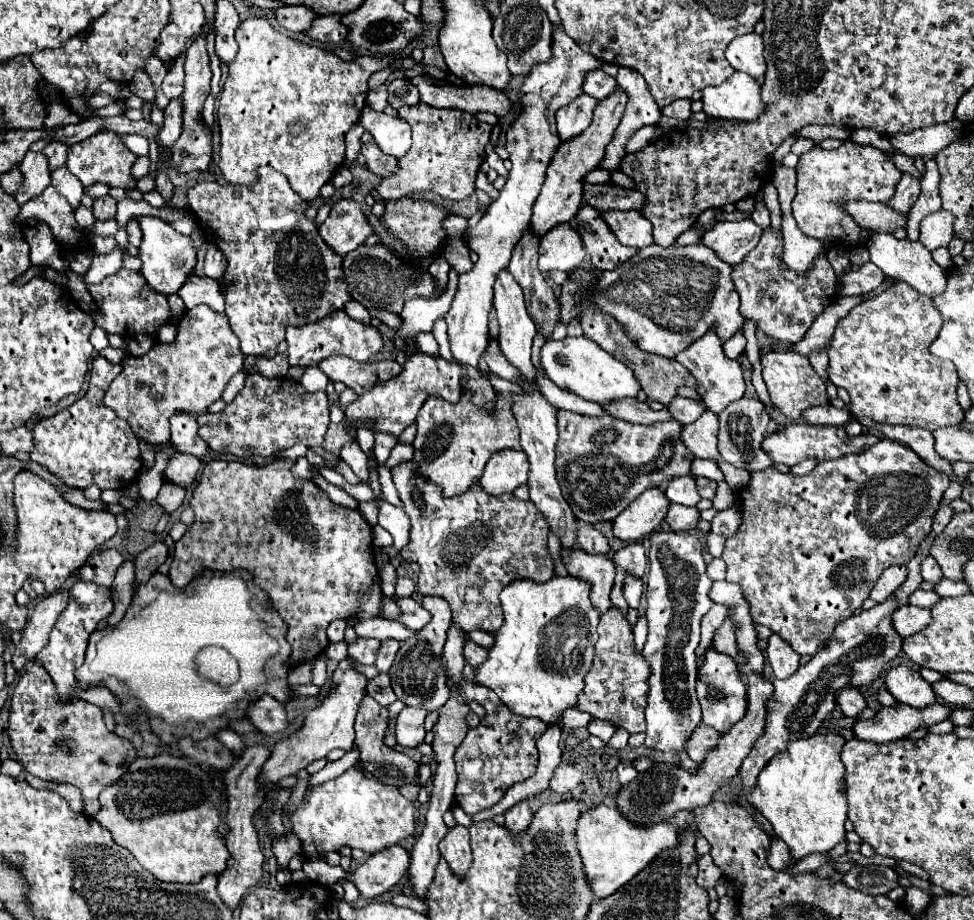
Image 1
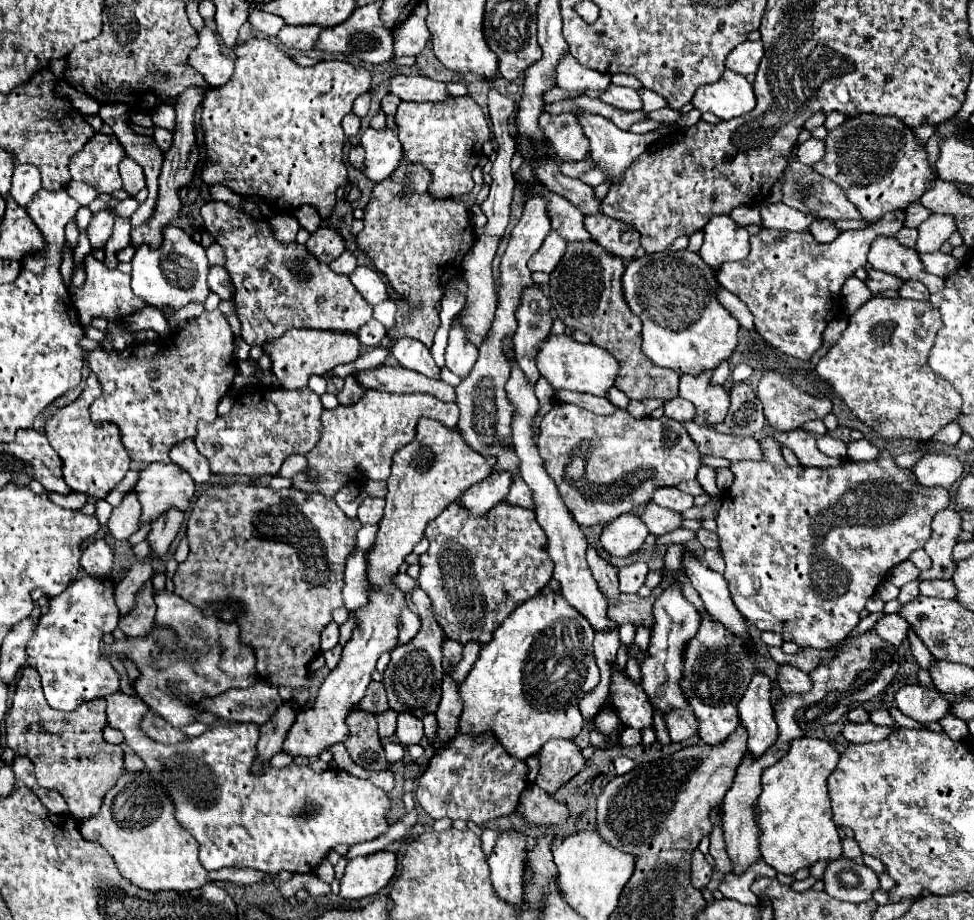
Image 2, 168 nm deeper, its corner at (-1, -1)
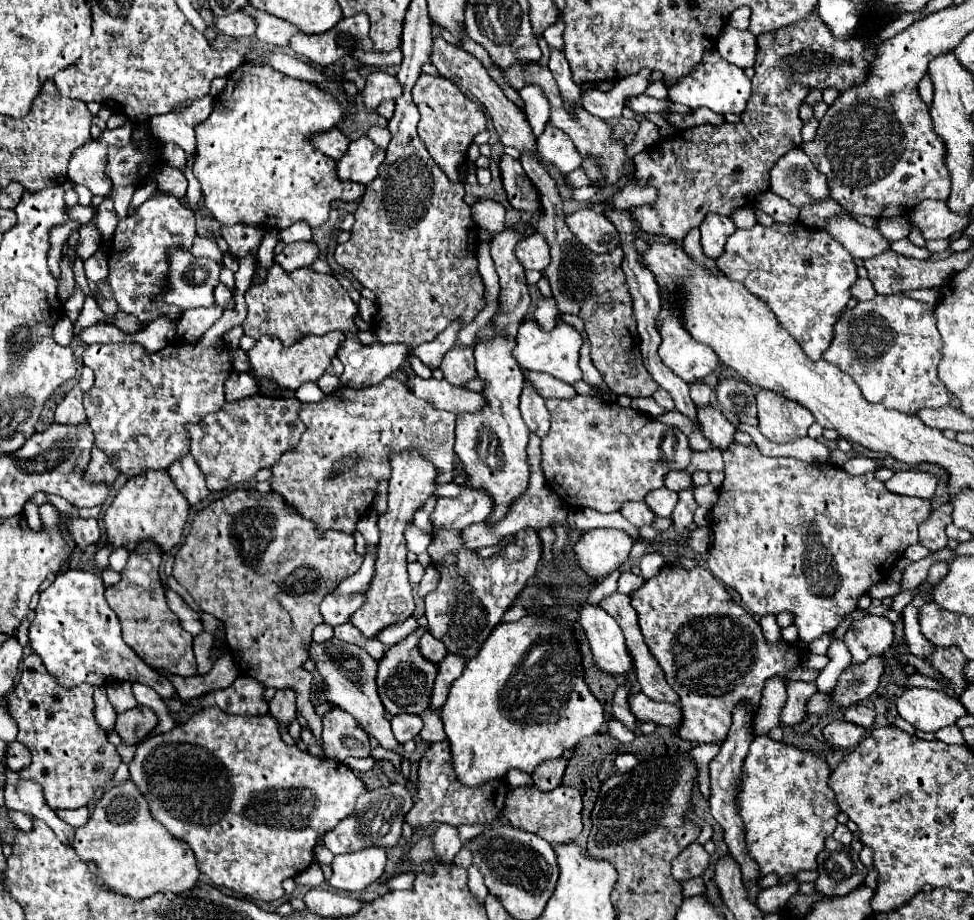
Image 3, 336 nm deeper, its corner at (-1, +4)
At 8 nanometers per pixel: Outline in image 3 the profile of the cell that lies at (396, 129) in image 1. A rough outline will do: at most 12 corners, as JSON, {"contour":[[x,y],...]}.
{"contour":[[364,135],[340,159],[338,177],[368,185],[384,149]]}

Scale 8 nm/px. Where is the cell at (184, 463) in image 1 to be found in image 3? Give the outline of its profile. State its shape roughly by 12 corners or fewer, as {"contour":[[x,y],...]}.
{"contour":[[168,471],[130,477],[104,513],[108,541],[170,551],[190,511]]}

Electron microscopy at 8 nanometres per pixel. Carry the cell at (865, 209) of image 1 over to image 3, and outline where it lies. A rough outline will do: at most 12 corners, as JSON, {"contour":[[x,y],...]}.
{"contour":[[800,147],[770,169],[770,191],[798,209],[830,199]]}

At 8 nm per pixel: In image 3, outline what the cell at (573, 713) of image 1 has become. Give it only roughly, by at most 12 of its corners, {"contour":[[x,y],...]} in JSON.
{"contour":[[624,571],[618,579],[618,591],[630,595],[644,583],[640,575]]}

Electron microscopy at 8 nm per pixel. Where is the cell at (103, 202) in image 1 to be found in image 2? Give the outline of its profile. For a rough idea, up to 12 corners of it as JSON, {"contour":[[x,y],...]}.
{"contour":[[108,210],[92,216],[86,228],[94,250],[112,236],[114,216]]}

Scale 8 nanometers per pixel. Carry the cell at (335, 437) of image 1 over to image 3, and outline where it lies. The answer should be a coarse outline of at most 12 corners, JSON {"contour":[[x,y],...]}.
{"contour":[[384,379],[304,403],[272,491],[356,531],[388,453],[452,481],[456,415]]}

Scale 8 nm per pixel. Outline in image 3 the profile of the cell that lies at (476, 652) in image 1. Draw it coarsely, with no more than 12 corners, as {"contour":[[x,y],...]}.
{"contour":[[424,633],[420,651],[426,659],[440,663],[446,657],[446,645]]}

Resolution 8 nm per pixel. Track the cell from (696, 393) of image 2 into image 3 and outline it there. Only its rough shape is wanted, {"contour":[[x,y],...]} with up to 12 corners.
{"contour":[[716,405],[696,407],[716,449],[734,441],[734,425]]}

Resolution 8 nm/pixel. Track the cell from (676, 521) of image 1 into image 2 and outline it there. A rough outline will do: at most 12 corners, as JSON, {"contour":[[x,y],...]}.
{"contour":[[646,504],[640,514],[654,536],[680,528],[678,512]]}

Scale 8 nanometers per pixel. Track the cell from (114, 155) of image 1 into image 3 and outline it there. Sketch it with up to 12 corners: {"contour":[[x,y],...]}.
{"contour":[[132,125],[104,129],[74,151],[68,179],[94,195],[112,193],[108,147],[126,147]]}

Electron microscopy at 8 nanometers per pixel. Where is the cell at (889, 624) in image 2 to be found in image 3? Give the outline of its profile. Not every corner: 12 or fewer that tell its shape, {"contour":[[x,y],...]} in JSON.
{"contour":[[866,615],[846,631],[852,663],[884,653],[894,641],[886,617]]}

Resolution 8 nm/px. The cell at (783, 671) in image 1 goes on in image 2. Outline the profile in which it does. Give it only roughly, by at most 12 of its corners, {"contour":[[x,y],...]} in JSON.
{"contour":[[782,664],[778,686],[786,694],[810,692],[810,676]]}

